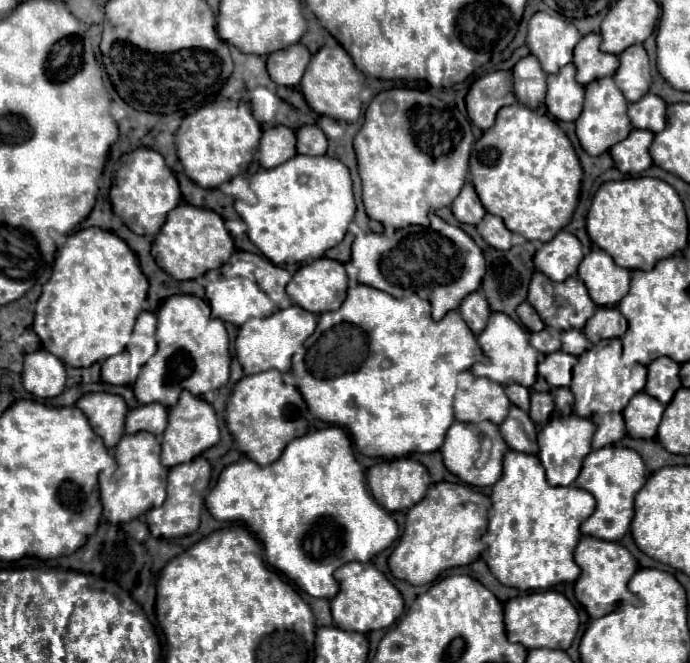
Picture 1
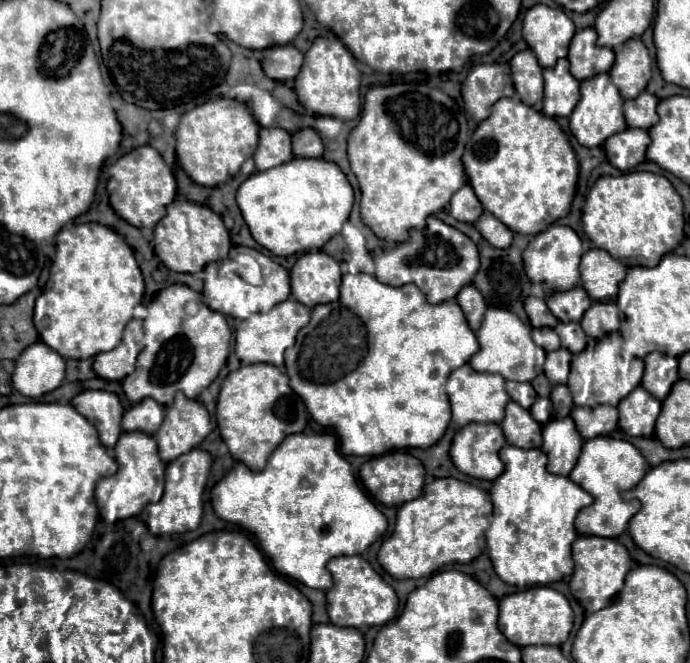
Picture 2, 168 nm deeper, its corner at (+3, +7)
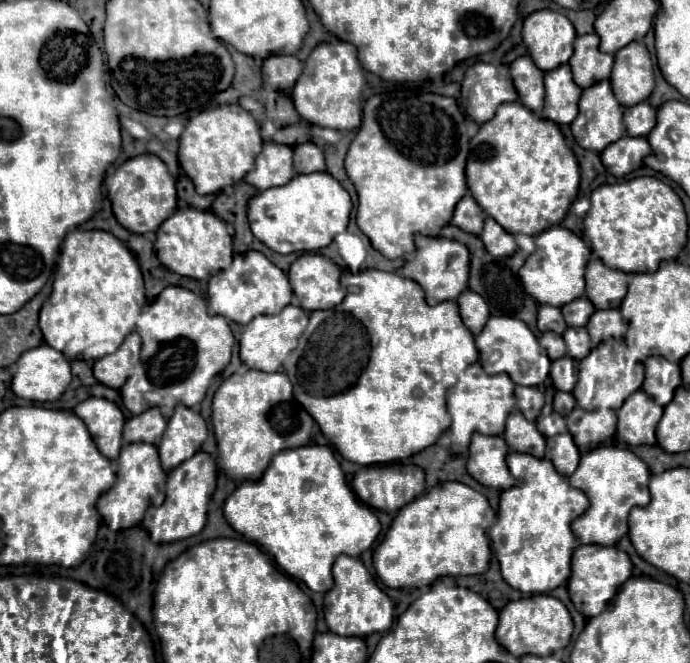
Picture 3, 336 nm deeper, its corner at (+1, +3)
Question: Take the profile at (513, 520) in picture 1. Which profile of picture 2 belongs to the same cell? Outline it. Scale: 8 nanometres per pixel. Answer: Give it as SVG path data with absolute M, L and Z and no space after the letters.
M505 445L501 451L501 461L505 463L505 471L493 481L491 487L491 501L493 501L493 519L487 531L487 547L489 557L493 561L495 573L509 585L517 587L533 587L533 585L549 585L561 581L563 577L571 575L575 569L571 557L571 545L577 539L575 531L575 517L577 513L593 503L593 497L577 487L569 477L549 475L545 469L547 459L541 449L519 449L513 445Z

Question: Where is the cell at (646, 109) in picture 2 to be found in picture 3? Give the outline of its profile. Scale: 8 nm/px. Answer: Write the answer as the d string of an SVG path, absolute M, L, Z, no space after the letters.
M647 101L637 103L635 107L625 107L623 123L627 135L645 137L649 135L651 127L655 127L655 107L651 107Z

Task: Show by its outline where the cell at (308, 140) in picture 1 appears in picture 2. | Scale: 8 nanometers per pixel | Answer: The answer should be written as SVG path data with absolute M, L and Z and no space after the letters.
M299 129L293 133L293 155L309 155L309 157L321 157L323 155L323 141L315 129Z

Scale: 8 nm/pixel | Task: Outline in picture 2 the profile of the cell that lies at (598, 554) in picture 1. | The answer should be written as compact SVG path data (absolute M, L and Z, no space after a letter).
M585 535L575 539L573 561L575 561L575 571L573 571L569 589L571 589L571 595L583 605L587 613L595 613L601 607L607 607L611 599L621 591L625 575L633 567L633 561L627 549L617 539L595 537L595 535Z

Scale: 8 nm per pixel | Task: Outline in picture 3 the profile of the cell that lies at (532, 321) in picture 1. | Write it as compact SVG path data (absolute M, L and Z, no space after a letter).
M541 305L539 307L537 327L539 327L539 331L553 331L557 335L563 335L563 331L567 329L565 319L561 315L561 309L551 307L551 305Z

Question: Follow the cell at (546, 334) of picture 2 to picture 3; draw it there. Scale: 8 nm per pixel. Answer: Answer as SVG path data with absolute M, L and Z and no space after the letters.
M543 333L541 339L539 339L539 345L543 349L543 353L555 361L555 359L561 359L565 357L565 341L559 337L559 335L551 335L551 333Z

